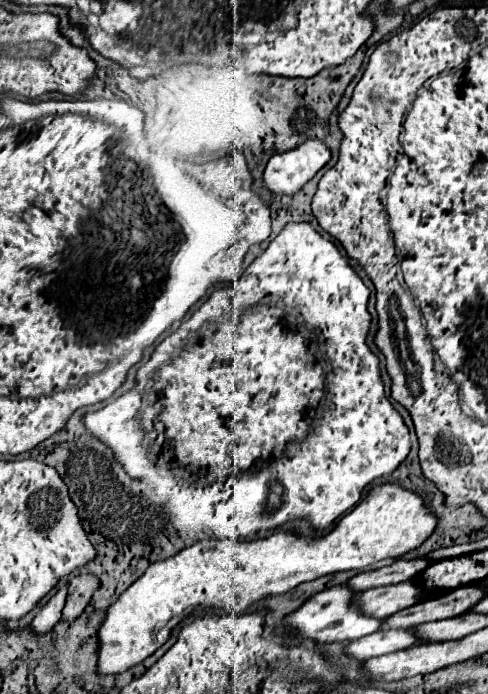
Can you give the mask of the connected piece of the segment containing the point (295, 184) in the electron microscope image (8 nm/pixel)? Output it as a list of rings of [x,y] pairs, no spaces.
[[[306,140],[302,146],[290,150],[290,152],[274,154],[268,160],[266,170],[264,170],[264,186],[266,186],[266,190],[270,190],[274,194],[296,194],[328,160],[330,160],[330,150],[322,142]]]

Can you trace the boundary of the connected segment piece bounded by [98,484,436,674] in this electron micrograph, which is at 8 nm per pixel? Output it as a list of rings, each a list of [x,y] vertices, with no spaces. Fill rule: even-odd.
[[[382,484],[374,486],[370,494],[348,512],[332,532],[320,538],[302,538],[290,532],[274,532],[268,538],[252,540],[252,542],[232,542],[232,540],[202,540],[196,542],[172,558],[150,564],[150,568],[108,608],[108,614],[98,630],[100,652],[98,652],[98,670],[102,674],[118,674],[148,658],[156,652],[168,638],[174,626],[194,616],[196,612],[218,608],[234,614],[244,612],[250,604],[272,596],[284,594],[296,588],[302,582],[316,580],[320,576],[340,572],[340,570],[364,570],[366,566],[384,560],[402,556],[414,548],[418,548],[436,528],[436,516],[430,508],[424,506],[418,494],[400,488],[398,484]]]

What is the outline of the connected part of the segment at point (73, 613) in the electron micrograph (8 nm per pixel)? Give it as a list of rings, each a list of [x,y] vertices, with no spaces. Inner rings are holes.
[[[92,574],[74,576],[68,586],[68,598],[66,598],[66,606],[62,610],[62,620],[66,620],[66,622],[76,620],[84,612],[84,608],[90,604],[92,594],[98,588],[98,584],[100,584],[98,578]]]

